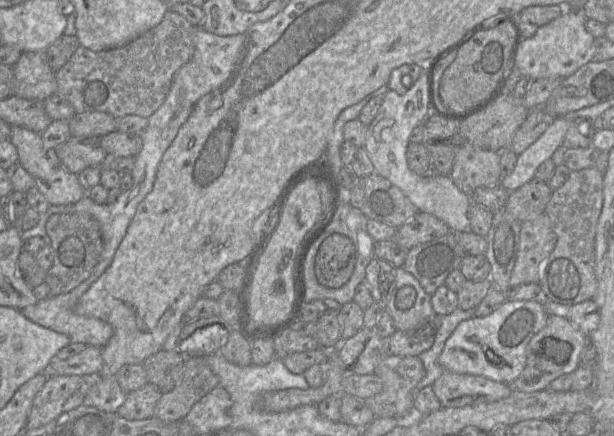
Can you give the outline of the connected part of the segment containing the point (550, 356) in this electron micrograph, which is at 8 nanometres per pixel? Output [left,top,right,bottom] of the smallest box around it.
[511,315,589,392]

